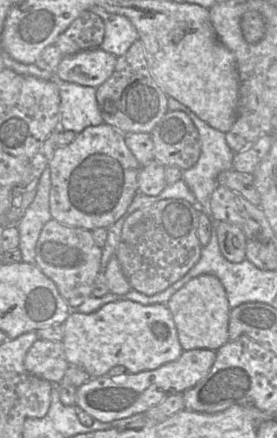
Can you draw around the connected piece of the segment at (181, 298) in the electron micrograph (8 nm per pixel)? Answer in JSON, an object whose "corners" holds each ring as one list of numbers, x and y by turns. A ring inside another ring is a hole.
{"corners":[[199,275,188,281,170,297,166,307,172,314,178,339,184,351,193,349,216,351,229,341,228,321,231,307,224,286,214,275]]}

